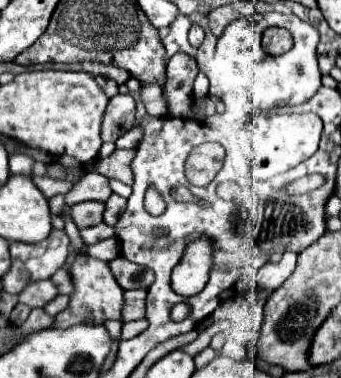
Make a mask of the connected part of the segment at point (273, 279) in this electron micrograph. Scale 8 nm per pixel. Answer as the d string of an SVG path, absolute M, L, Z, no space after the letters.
M285 252L283 258L281 258L281 262L277 262L277 264L265 264L265 266L257 272L255 282L257 282L259 286L269 288L269 290L279 288L279 286L289 278L289 274L295 270L295 260L297 260L297 254Z

